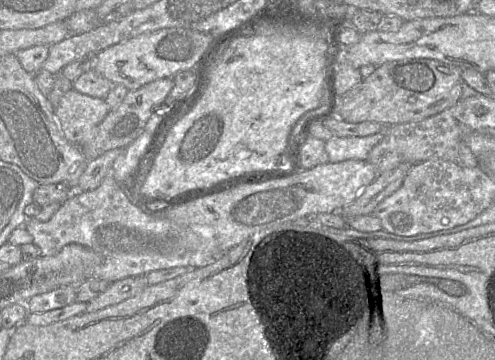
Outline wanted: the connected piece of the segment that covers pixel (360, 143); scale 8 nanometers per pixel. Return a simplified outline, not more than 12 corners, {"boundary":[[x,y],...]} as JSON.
{"boundary":[[385,128],[365,137],[332,136],[329,162],[367,160]]}

